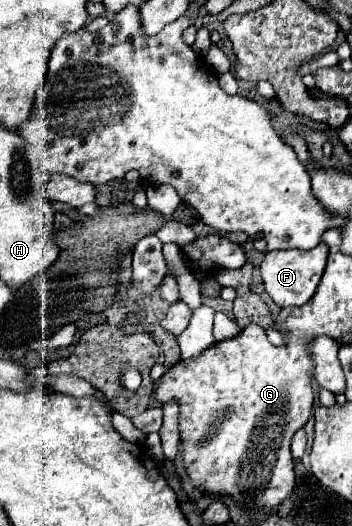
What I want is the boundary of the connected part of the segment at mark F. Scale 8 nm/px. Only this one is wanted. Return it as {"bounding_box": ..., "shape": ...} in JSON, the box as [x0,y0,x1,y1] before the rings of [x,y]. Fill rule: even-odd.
{"bounding_box":[261,243,329,307],"shape":[[[319,243],[315,249],[309,249],[309,251],[287,249],[287,251],[271,251],[265,255],[265,259],[261,263],[261,275],[263,275],[265,291],[275,301],[275,305],[279,305],[279,307],[305,305],[315,295],[321,275],[325,271],[327,251],[329,251],[327,245]]]}

